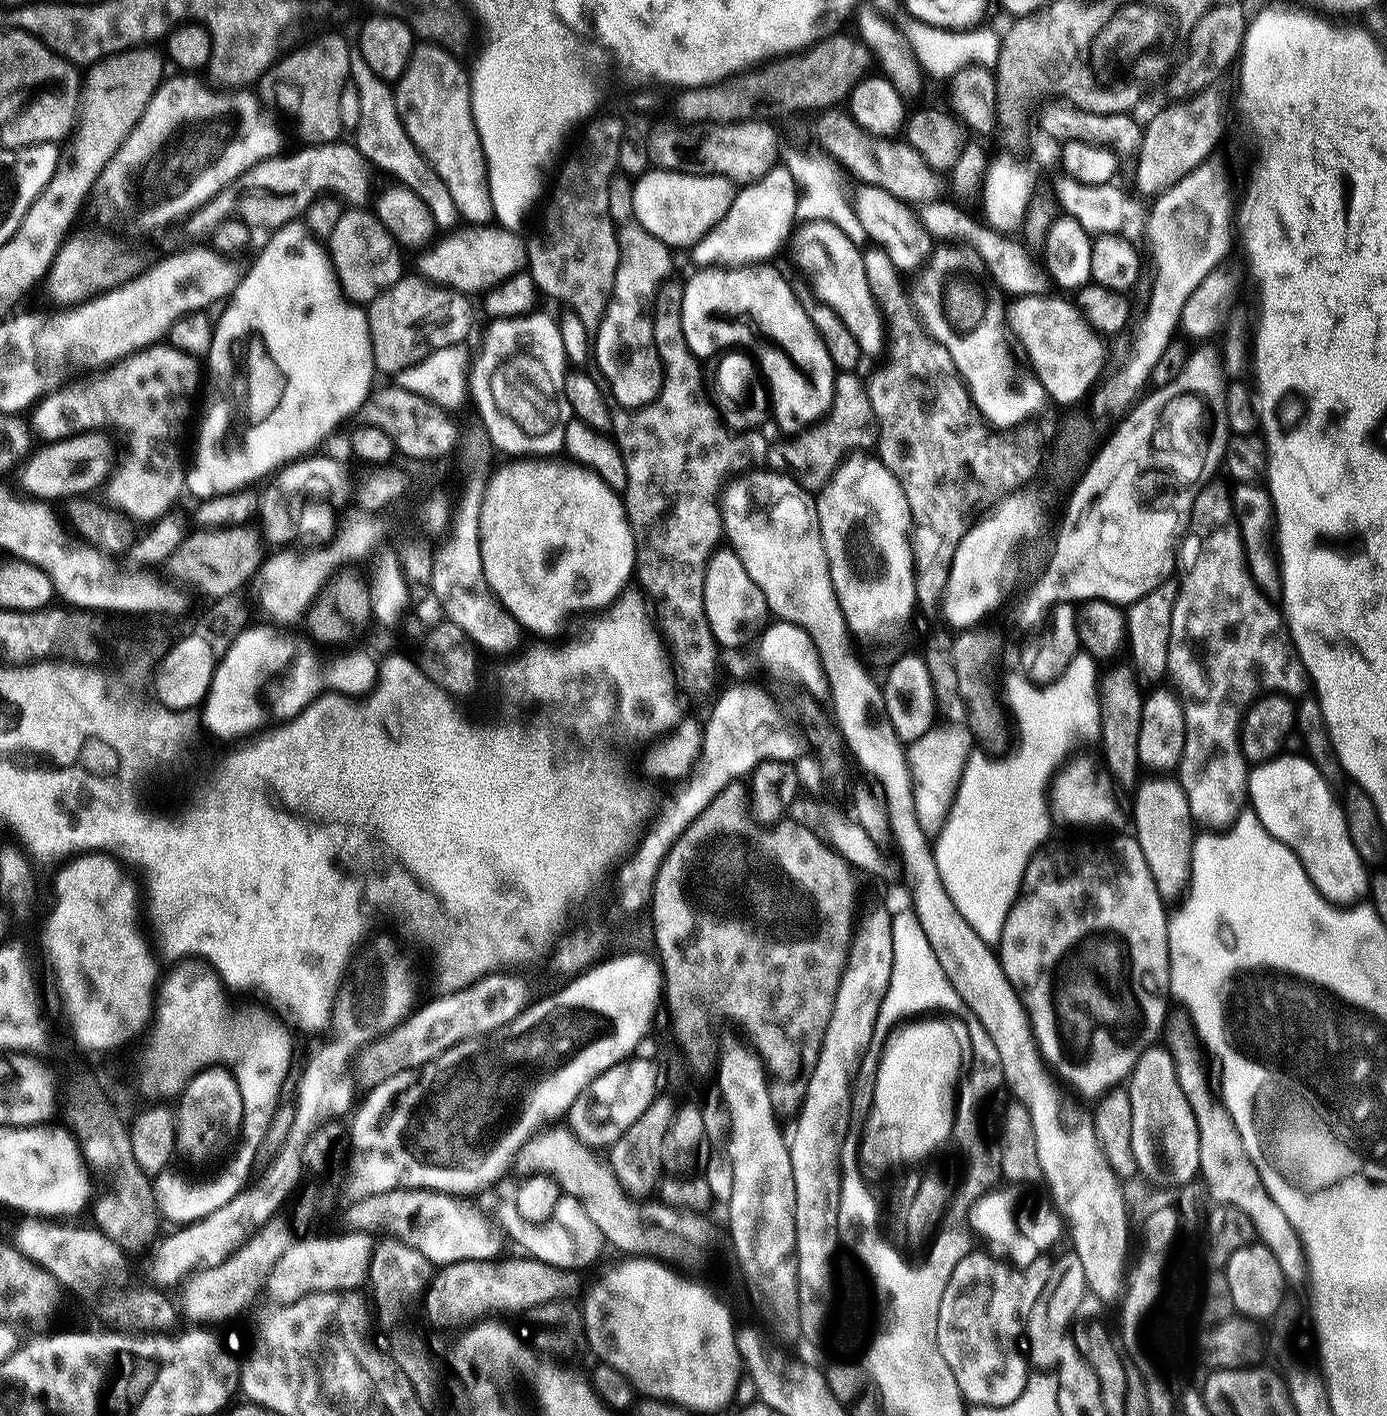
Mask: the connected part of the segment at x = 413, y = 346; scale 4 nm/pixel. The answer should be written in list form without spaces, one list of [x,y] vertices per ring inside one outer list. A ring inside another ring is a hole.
[[[419,274],[401,276],[398,283],[387,288],[378,298],[374,298],[366,308],[377,373],[397,374],[414,366],[436,350],[465,343],[468,340],[468,331],[472,328],[471,302],[473,301],[463,292],[432,283]]]

